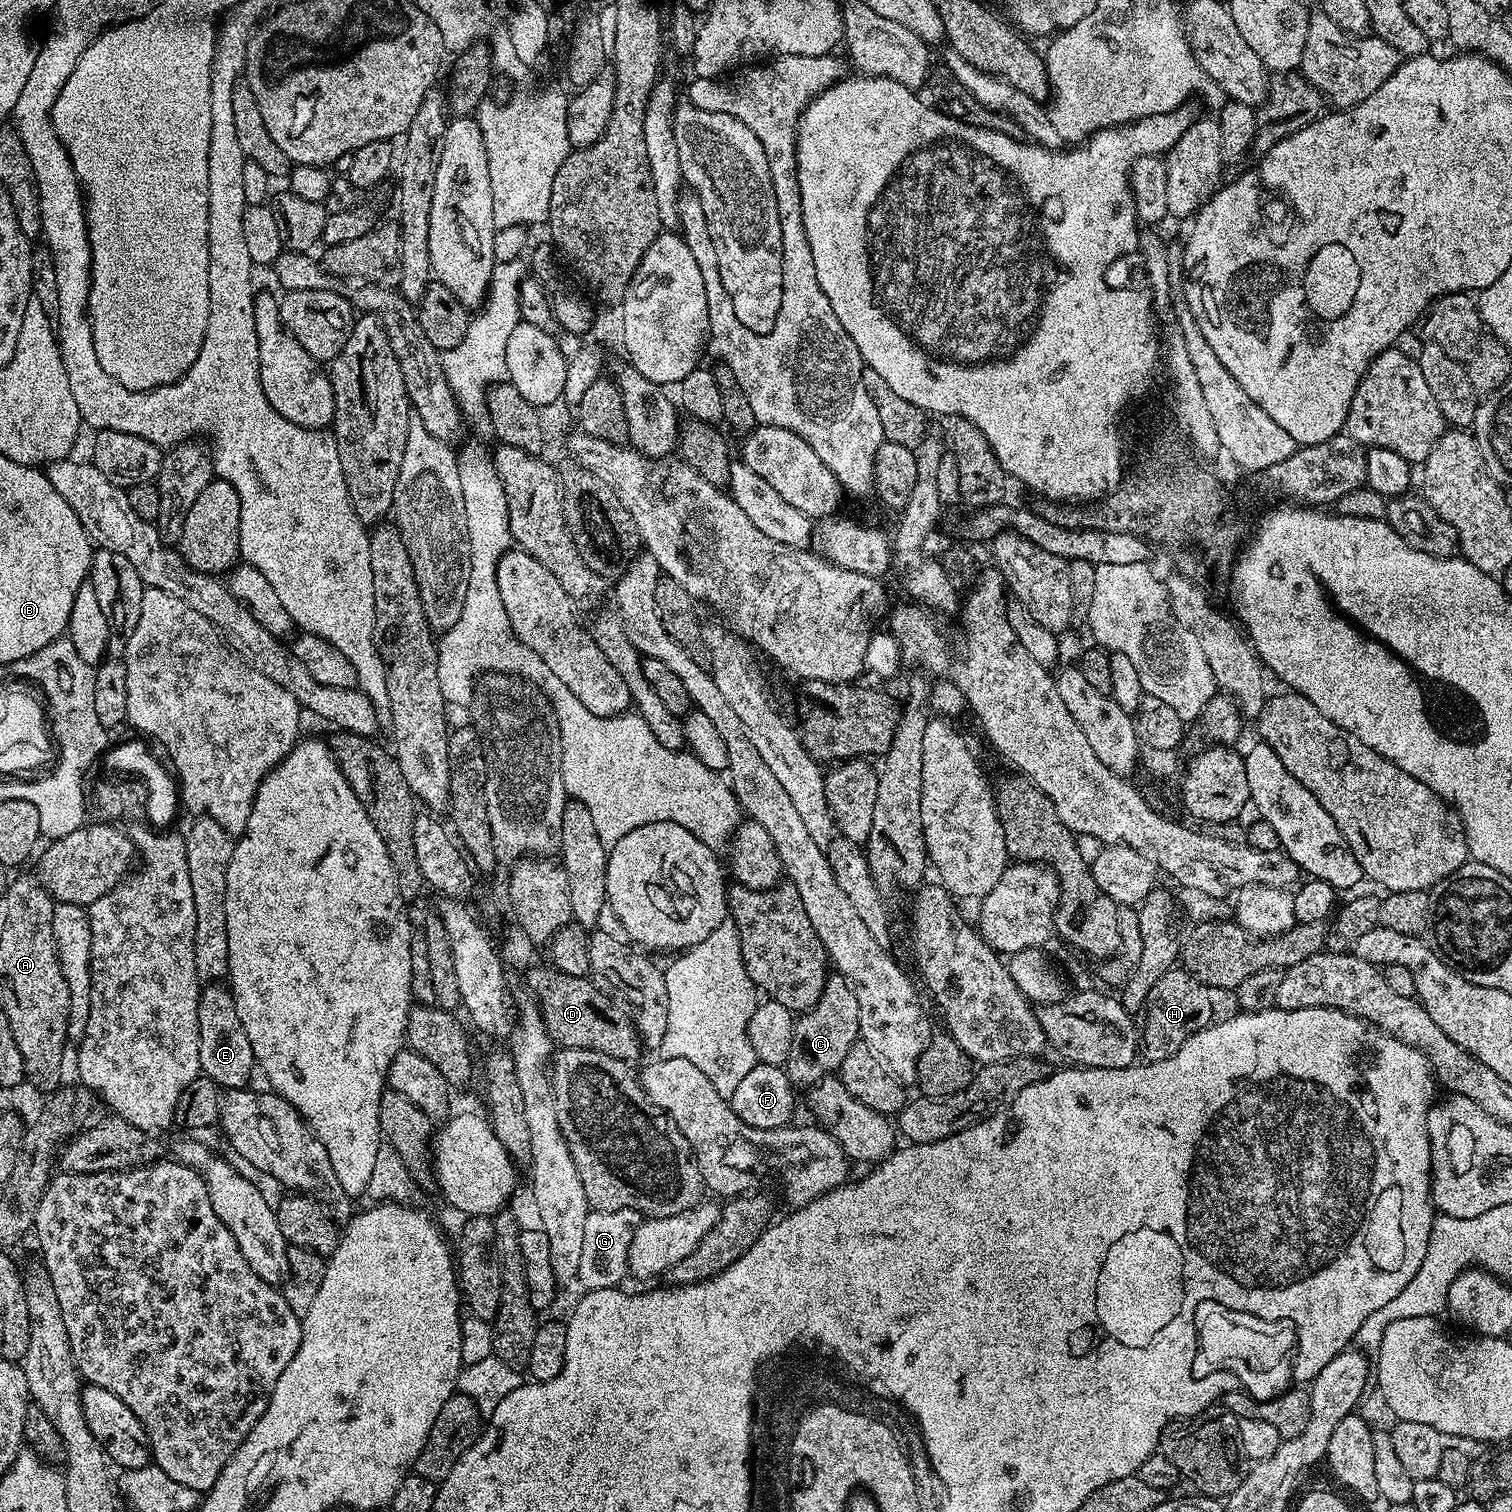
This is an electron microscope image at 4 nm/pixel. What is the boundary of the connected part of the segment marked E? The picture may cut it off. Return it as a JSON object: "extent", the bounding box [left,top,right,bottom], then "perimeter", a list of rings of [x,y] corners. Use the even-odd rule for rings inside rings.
{"extent":[198,984,256,1089],"perimeter":[[[220,984],[207,985],[200,994],[198,1008],[199,1066],[201,1073],[210,1077],[221,1089],[245,1087],[256,1066],[253,1048],[238,1016],[231,991]]]}

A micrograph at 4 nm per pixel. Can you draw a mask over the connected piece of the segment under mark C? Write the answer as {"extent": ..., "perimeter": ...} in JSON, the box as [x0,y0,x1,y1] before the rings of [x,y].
{"extent":[786,974,860,1086],"perimeter":[[[839,974],[829,975],[824,983],[822,998],[810,1011],[803,1013],[793,1026],[793,1041],[786,1063],[786,1071],[793,1085],[815,1086],[826,1076],[839,1073],[842,1058],[850,1054],[850,1046],[860,1040],[858,1026],[858,998],[844,977]]]}

